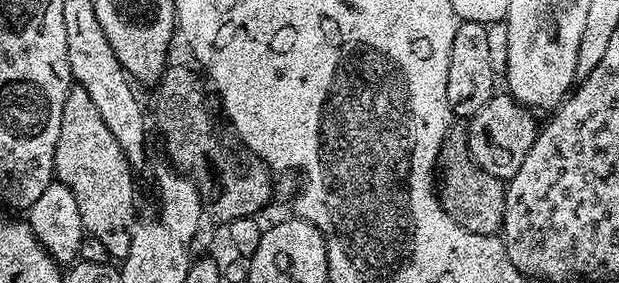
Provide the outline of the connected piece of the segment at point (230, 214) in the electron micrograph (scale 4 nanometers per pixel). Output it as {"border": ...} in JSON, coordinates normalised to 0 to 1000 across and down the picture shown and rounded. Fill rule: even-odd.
{"border":[[[273,226],[249,307],[252,445],[265,484],[265,530],[278,569],[273,576],[307,618],[346,781],[370,792],[393,767],[418,760],[418,742],[439,700],[441,604],[412,551],[396,555],[394,576],[381,572],[380,537],[355,491],[355,459],[336,392],[331,279],[318,261],[304,233]],[[342,587],[355,587],[355,601]]]}

